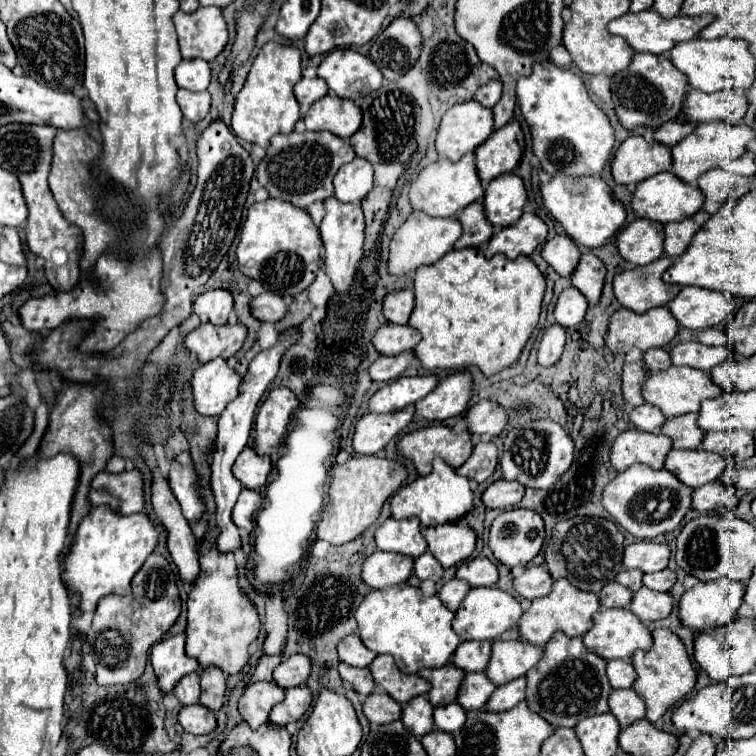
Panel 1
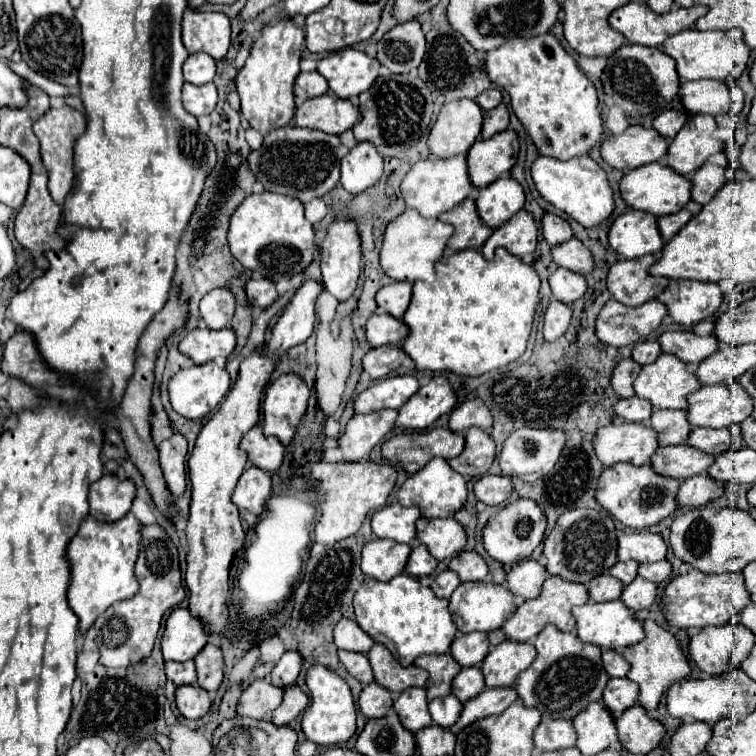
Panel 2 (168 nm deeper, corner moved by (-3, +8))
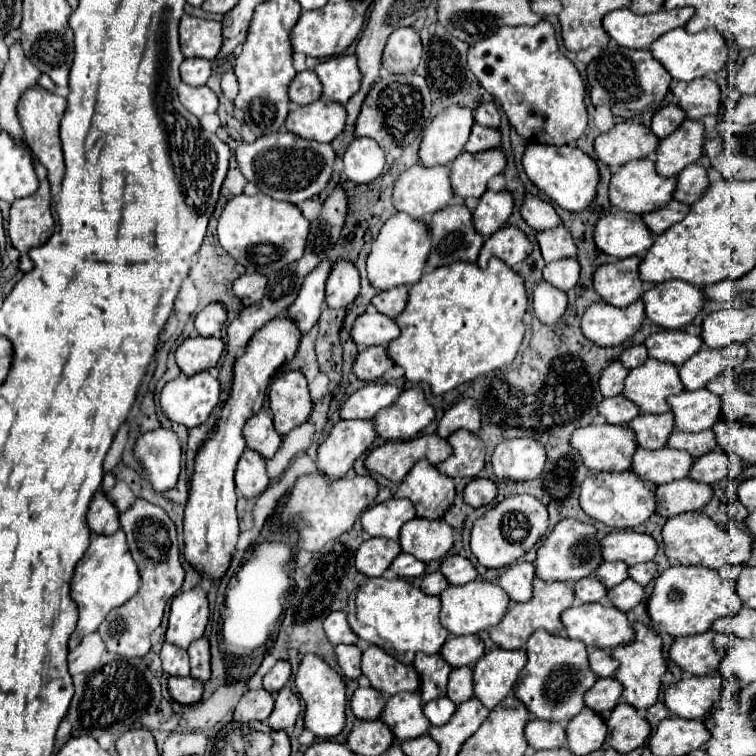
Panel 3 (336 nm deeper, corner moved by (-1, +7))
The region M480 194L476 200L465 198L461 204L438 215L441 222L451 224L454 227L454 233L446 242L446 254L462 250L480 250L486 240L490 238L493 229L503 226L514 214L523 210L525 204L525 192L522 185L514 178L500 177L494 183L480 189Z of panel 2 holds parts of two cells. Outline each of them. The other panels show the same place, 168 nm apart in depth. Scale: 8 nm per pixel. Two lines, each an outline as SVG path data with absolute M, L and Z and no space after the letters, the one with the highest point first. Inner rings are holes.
M500 177L494 183L480 189L476 208L486 227L496 229L508 222L514 214L523 210L525 192L514 178Z
M465 198L461 204L438 215L438 218L454 227L454 233L446 242L446 254L467 249L480 250L493 232L480 220L476 203L470 198Z

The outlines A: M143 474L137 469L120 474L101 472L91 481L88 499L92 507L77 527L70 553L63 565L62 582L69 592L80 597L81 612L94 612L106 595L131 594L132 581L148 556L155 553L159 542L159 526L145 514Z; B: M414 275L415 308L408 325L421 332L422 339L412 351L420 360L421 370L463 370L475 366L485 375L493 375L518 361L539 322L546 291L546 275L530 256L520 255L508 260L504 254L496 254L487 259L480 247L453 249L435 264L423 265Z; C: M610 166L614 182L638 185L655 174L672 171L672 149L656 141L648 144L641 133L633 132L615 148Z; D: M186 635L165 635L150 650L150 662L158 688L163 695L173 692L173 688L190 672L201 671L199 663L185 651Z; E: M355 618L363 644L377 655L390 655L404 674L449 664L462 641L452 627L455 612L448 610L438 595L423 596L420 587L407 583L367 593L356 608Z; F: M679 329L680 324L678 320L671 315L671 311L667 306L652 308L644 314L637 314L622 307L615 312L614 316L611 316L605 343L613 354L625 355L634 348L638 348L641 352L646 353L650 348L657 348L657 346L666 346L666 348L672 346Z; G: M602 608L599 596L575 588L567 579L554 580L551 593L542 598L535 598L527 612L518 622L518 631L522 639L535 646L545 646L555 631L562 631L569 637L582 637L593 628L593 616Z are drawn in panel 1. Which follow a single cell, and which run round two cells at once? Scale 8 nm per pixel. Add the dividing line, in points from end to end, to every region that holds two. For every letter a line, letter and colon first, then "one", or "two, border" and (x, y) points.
A: two, border (92, 507), (103, 504), (125, 514), (142, 512)
B: one
C: one
D: one
E: one
F: one
G: one

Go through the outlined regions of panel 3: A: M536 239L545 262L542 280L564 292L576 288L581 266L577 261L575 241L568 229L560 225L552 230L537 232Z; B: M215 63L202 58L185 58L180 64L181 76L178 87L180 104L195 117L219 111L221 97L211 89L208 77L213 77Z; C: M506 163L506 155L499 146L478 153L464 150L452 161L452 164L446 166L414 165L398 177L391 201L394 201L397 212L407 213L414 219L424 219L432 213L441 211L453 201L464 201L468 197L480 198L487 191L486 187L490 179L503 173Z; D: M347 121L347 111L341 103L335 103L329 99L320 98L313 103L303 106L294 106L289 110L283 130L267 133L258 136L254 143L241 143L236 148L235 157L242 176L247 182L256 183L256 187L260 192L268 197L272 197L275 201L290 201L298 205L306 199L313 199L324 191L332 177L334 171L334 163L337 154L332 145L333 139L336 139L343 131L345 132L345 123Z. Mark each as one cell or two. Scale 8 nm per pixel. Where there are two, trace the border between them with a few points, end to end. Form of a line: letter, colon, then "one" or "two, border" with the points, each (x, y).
A: two, border (576, 259), (566, 257), (545, 264)
B: two, border (181, 82), (183, 81), (193, 86), (208, 84)
C: two, border (450, 165), (449, 179), (453, 195), (456, 199)
D: two, border (284, 129), (303, 138), (311, 138), (329, 143)

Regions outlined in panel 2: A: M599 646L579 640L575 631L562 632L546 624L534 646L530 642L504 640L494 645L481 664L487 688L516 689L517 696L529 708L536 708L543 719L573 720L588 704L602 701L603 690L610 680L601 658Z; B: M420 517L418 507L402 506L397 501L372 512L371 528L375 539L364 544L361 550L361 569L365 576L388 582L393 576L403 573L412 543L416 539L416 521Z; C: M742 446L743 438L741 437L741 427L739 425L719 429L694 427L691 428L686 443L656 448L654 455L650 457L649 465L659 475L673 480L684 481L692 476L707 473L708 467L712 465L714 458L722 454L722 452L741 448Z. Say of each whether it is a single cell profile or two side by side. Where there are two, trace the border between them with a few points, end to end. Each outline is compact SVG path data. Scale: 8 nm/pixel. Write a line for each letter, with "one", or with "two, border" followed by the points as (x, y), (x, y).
A: two, border (534, 645), (535, 657), (516, 677), (513, 686)
B: two, border (375, 537), (389, 538), (411, 545)
C: two, border (685, 443), (703, 451), (705, 450), (714, 457)

